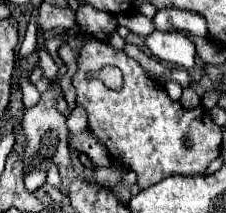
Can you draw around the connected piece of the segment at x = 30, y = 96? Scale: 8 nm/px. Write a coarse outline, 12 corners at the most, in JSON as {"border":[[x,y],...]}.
{"border":[[26,77],[19,79],[23,104],[31,108],[39,100],[39,92]]}

